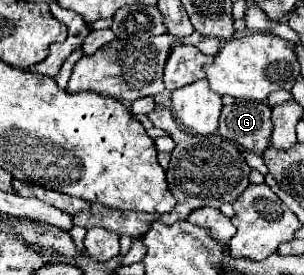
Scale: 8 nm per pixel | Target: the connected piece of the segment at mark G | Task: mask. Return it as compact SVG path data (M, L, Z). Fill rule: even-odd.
M236 101L234 105L226 105L220 115L220 127L218 133L234 141L236 145L244 147L250 153L262 155L268 145L270 145L270 135L272 135L272 121L270 121L270 105L266 101Z

